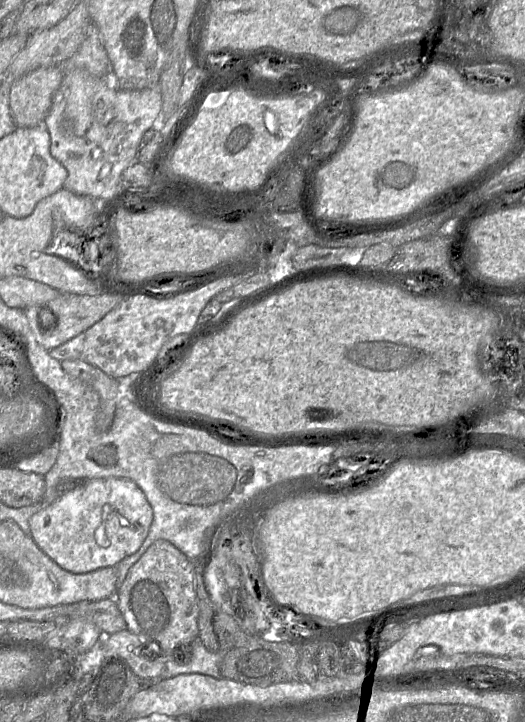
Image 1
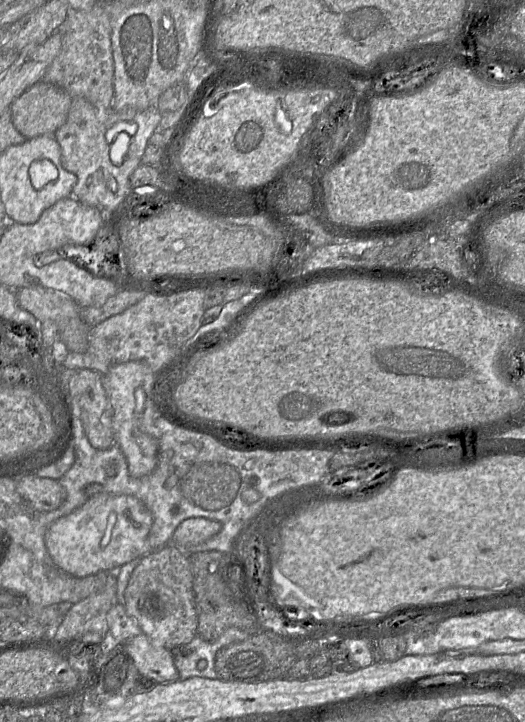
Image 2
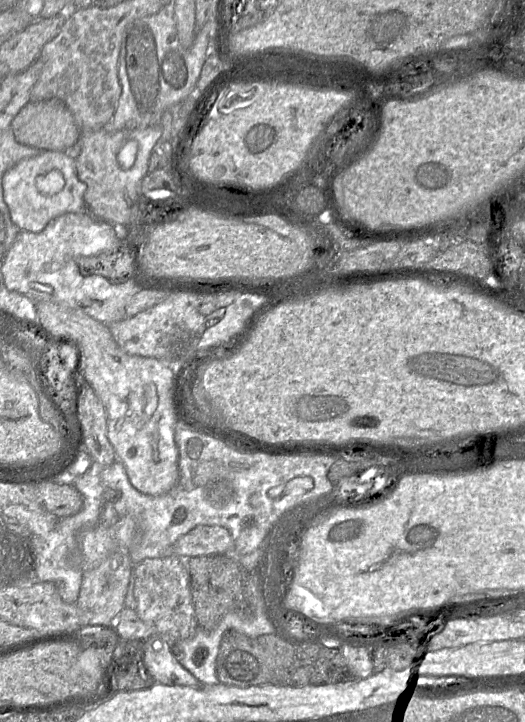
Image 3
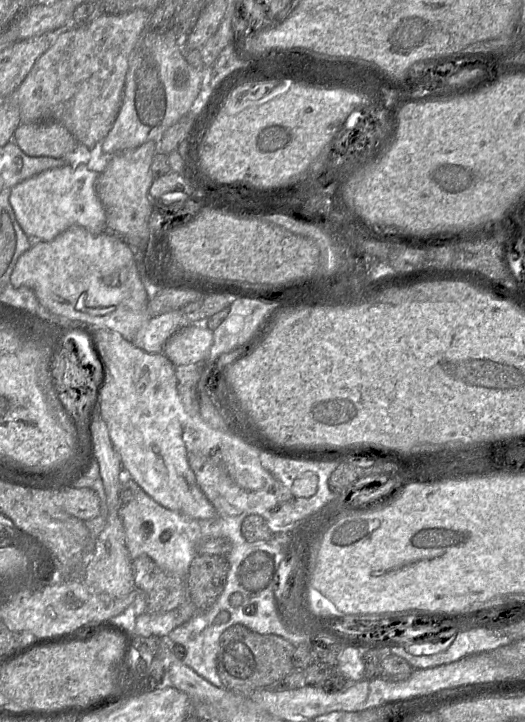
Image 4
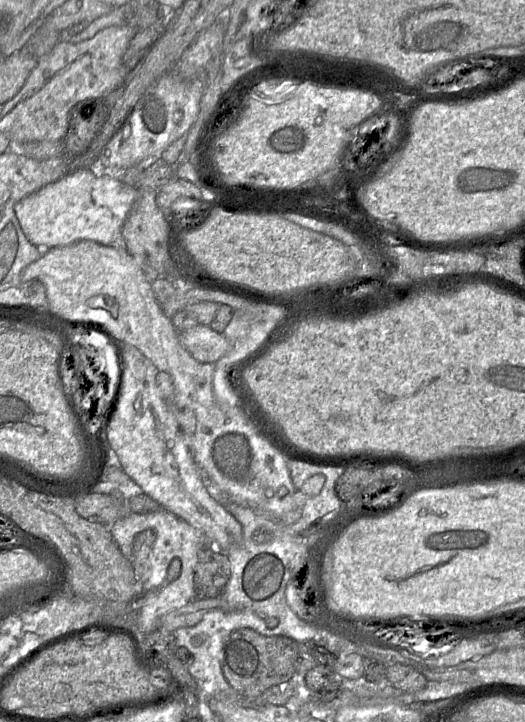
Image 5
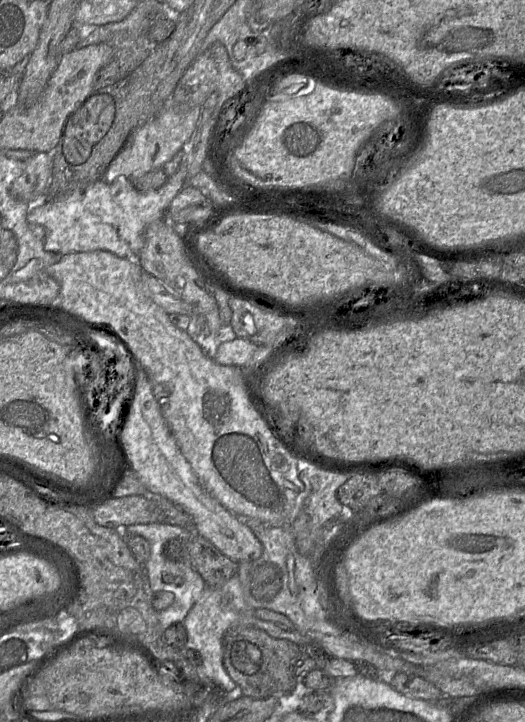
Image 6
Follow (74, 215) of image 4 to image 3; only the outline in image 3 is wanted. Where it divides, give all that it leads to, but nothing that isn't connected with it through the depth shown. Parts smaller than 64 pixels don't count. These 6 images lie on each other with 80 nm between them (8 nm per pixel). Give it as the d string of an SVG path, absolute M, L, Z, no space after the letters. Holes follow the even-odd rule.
M42 150L36 156L25 158L7 170L2 178L3 198L8 206L10 217L20 230L42 231L47 224L65 213L88 212L85 210L84 193L86 186L78 178L75 159L65 152Z

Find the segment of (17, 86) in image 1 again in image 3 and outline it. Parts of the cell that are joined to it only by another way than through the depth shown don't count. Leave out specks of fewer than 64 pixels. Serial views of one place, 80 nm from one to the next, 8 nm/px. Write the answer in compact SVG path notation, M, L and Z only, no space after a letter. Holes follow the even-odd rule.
M30 100L14 117L10 127L19 143L40 150L63 152L74 146L80 138L80 129L71 111L59 100Z

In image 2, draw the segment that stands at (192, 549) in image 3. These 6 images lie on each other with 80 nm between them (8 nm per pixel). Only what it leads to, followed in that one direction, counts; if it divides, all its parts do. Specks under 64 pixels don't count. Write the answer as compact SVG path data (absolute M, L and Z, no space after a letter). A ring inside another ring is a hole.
M189 518L181 522L172 535L170 544L175 547L193 547L221 530L221 524L206 518Z

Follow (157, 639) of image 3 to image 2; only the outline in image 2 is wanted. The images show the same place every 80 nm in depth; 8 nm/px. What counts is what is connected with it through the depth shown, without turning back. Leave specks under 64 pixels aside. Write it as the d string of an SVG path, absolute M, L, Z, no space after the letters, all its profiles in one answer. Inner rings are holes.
M141 633L119 644L124 646L124 650L143 677L158 684L180 680L170 650L154 643L145 634Z

